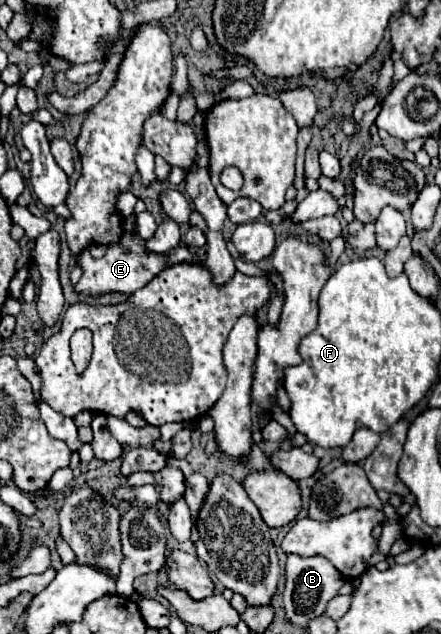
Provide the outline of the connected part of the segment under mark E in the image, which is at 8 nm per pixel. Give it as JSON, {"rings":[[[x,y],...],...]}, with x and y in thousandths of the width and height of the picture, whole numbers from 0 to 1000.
{"rings":[[[283,345],[283,371],[274,374],[274,380],[265,386],[247,386],[243,399],[229,409],[211,409],[202,402],[202,393],[193,393],[175,415],[188,421],[188,437],[179,440],[179,446],[170,450],[170,459],[179,465],[206,465],[206,468],[224,468],[238,462],[306,462],[311,456],[329,453],[347,437],[356,437],[374,421],[383,421],[388,415],[361,402],[347,399],[329,390],[329,380],[315,374],[315,368],[297,368],[306,364],[306,355],[297,345]]]}

